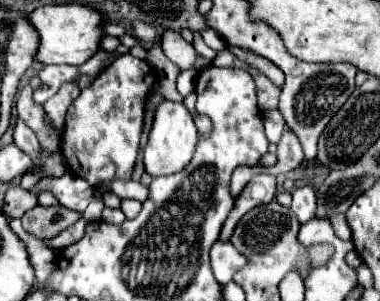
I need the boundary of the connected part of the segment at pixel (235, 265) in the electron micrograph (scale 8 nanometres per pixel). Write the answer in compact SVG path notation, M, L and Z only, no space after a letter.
M216 241L210 249L210 263L212 273L220 285L226 285L232 281L234 273L240 271L246 265L246 257L230 243L230 241Z

